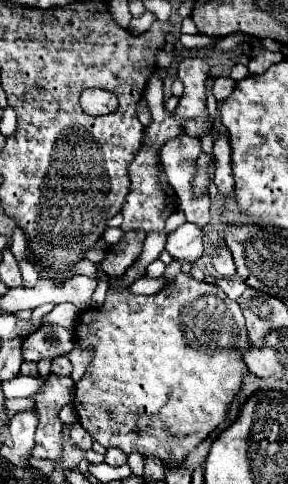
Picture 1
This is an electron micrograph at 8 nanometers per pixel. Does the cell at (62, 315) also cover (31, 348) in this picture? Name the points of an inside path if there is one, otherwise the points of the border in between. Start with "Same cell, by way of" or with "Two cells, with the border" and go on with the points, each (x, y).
Two cells, with the border (41, 325), (47, 323), (57, 324), (58, 326), (69, 328), (71, 331), (74, 332)

